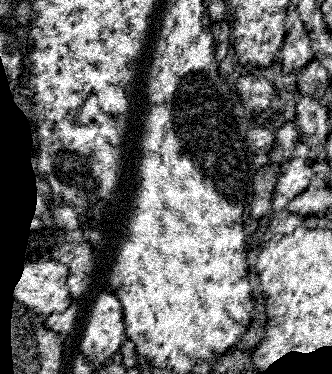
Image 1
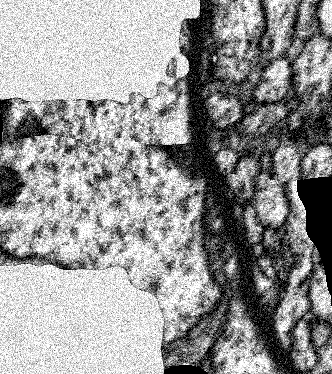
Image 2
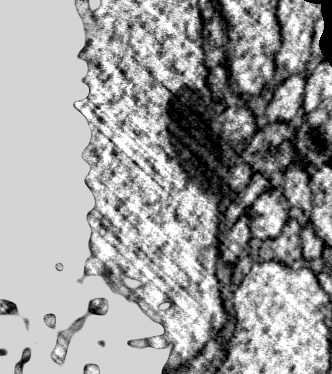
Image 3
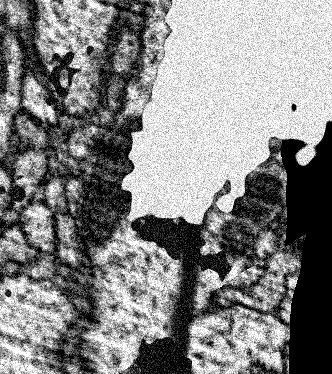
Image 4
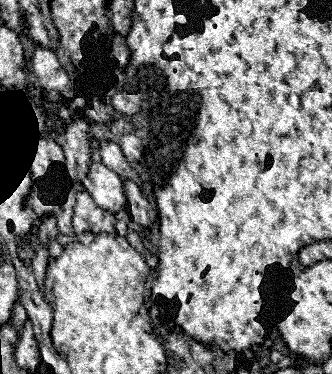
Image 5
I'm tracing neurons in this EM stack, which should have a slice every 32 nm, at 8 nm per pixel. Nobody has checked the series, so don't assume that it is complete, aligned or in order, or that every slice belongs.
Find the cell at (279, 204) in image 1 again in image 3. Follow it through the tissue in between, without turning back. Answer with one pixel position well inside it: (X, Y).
(266, 215)

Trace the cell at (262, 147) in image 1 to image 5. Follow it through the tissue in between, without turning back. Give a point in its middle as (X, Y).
(132, 146)

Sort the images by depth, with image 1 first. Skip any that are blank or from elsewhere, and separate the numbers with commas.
1, 4, 5, 2, 3

